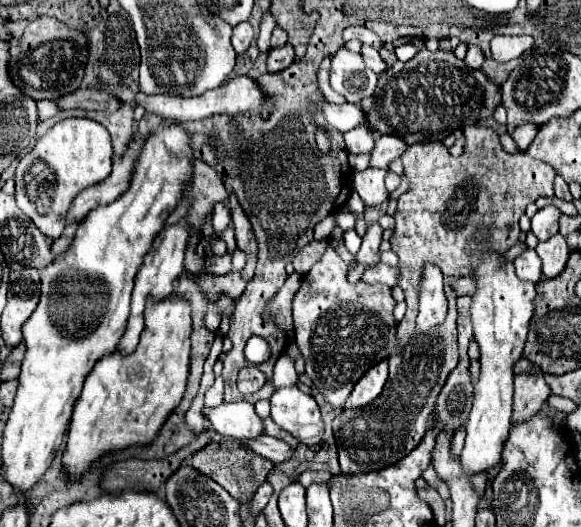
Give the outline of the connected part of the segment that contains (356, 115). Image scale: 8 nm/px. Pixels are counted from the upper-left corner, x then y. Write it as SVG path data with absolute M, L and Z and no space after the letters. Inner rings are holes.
M325 102L321 106L321 110L325 112L325 120L327 120L329 128L337 128L341 132L347 132L357 126L369 128L369 124L365 124L365 114L361 112L361 106L348 102L342 105Z

